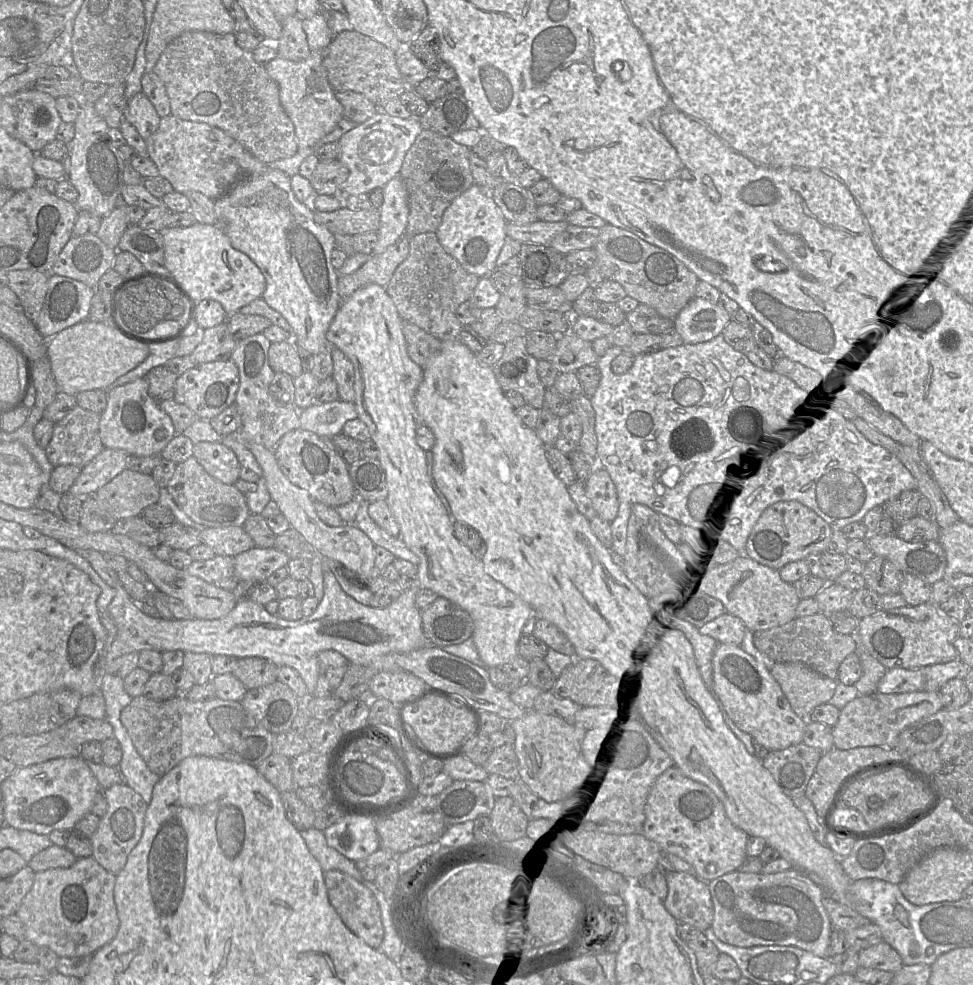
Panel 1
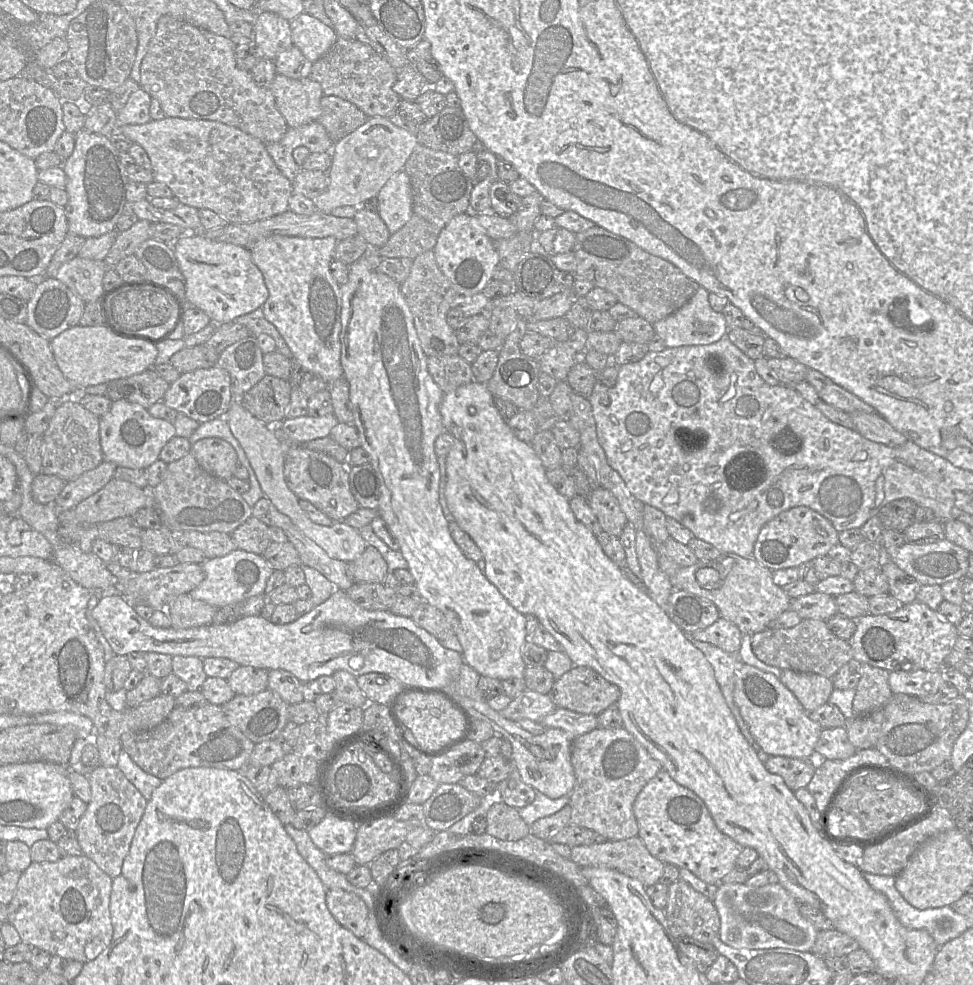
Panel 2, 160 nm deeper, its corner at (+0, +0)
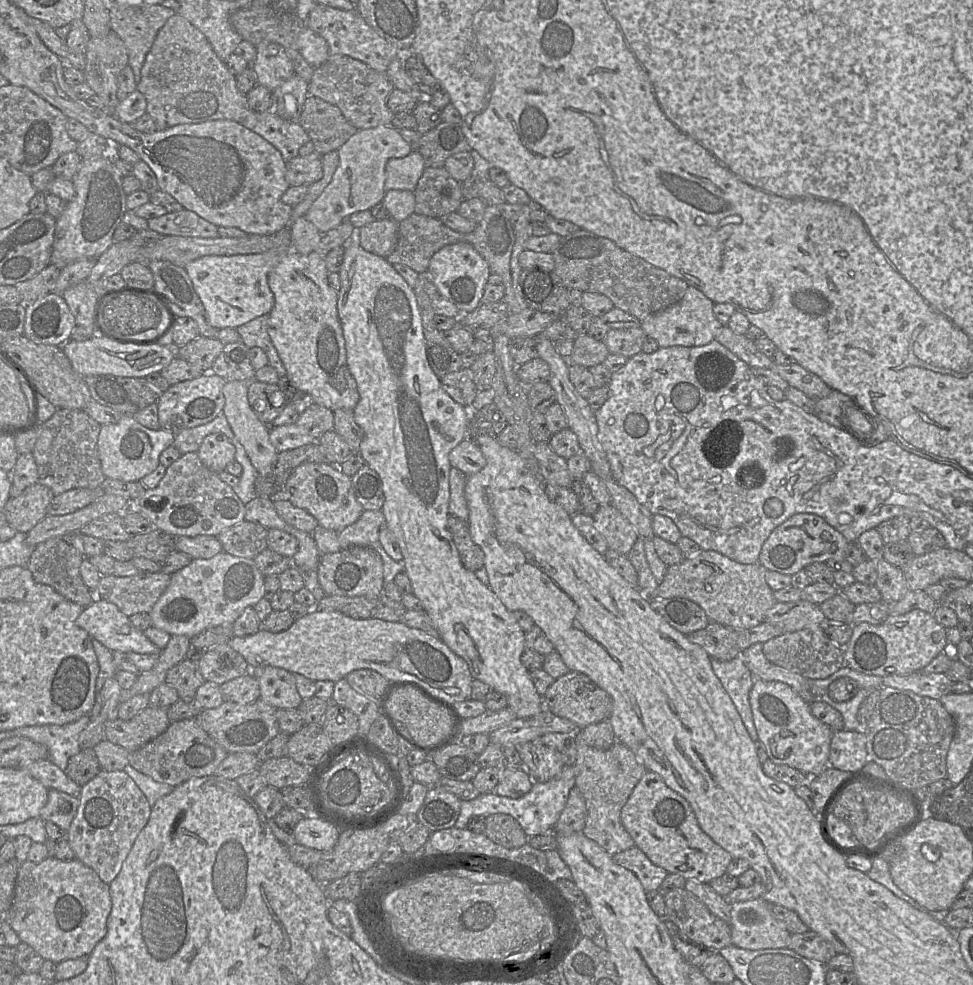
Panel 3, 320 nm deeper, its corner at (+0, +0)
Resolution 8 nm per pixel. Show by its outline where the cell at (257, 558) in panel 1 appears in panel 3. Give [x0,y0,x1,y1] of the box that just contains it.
[149,551,264,639]

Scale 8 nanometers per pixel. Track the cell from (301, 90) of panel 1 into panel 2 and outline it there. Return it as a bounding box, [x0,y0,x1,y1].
[270,74,323,127]

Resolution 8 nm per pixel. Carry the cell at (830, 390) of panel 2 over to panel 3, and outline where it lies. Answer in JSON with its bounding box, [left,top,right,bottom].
[772,363,831,399]

